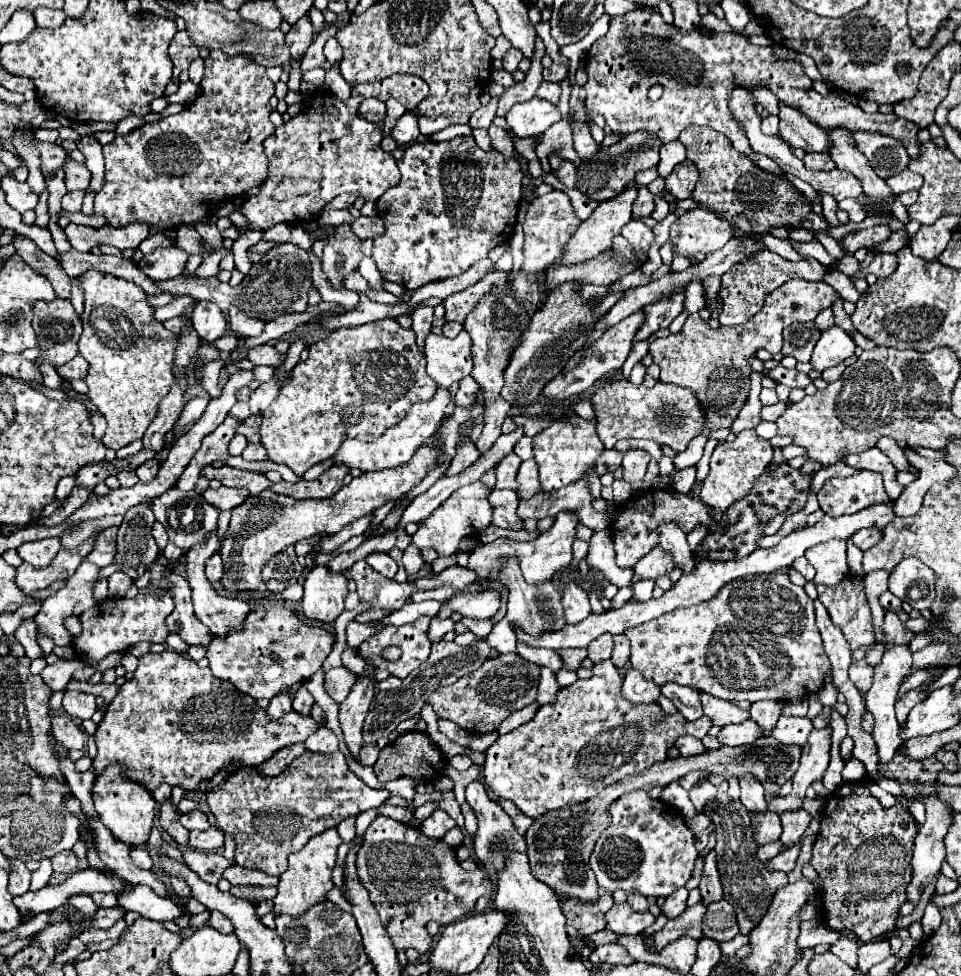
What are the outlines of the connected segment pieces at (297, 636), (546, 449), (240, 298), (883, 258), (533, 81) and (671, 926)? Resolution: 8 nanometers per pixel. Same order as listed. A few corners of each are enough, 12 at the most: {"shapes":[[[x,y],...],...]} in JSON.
{"shapes":[[[286,607],[250,611],[208,647],[254,699],[308,681],[334,635]],[[560,417],[532,437],[542,491],[590,473],[604,451],[596,419]],[[270,249],[238,287],[216,277],[156,283],[162,293],[234,305],[270,321],[308,307],[308,253]],[[894,253],[876,255],[870,267],[850,277],[865,278],[874,273],[878,279],[888,277],[896,271]],[[536,43],[532,67],[524,81],[506,89],[500,97],[498,117],[512,105],[534,97],[542,83],[544,43]],[[696,903],[652,937],[654,949],[684,935],[700,941],[706,903]]]}

